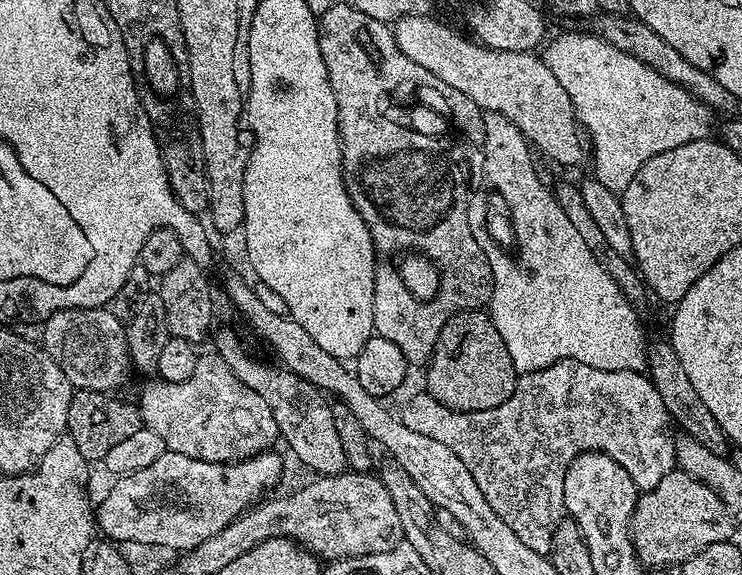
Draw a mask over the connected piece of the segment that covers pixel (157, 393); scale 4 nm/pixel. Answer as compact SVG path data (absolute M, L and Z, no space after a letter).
M219 354L212 356L197 355L194 374L186 378L186 382L166 382L159 378L149 379L148 385L140 392L138 407L143 427L154 430L158 438L162 438L165 449L178 454L186 454L186 458L198 458L202 462L214 462L215 464L231 464L228 456L236 456L239 460L247 456L257 456L256 448L263 452L269 451L268 440L276 444L272 438L272 432L278 436L278 426L272 428L274 414L270 406L266 406L266 398L262 394L254 394L250 386L246 386L232 373L230 366Z

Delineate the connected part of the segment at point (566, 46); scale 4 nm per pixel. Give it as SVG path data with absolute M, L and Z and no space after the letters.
M588 30L564 32L550 40L542 59L554 70L554 78L562 82L562 90L570 94L576 119L590 141L590 160L596 163L594 179L606 190L624 193L630 178L654 154L713 135L712 109L682 86L662 78L658 70L650 70L646 62L638 62L638 58L610 46L610 42Z

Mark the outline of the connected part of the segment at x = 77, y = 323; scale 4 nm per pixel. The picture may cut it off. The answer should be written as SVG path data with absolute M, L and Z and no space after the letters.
M107 307L58 310L43 321L42 347L54 358L62 374L66 374L73 389L111 393L130 372L125 327L125 321L119 320Z

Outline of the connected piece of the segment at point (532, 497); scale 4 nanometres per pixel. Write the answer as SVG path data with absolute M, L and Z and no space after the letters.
M559 360L542 370L523 373L517 379L514 394L510 394L510 398L506 402L502 402L502 406L494 406L494 410L455 412L442 406L442 402L429 396L427 391L420 390L417 396L412 396L405 402L404 412L399 413L399 418L403 424L410 426L410 430L418 430L418 434L426 434L426 438L435 438L445 446L450 446L450 450L454 450L454 454L458 454L458 458L462 458L462 462L466 462L466 470L470 470L470 474L474 474L474 482L478 482L482 494L486 494L486 502L490 502L490 506L494 506L494 514L498 514L498 518L502 518L502 522L506 522L506 526L510 526L510 530L514 530L514 534L518 534L518 538L522 538L522 542L526 542L526 546L530 546L530 550L538 550L538 554L543 556L548 556L551 553L554 530L562 523L562 517L565 515L566 470L570 466L570 462L574 462L574 458L580 452L605 452L610 458L614 458L614 462L618 462L622 466L622 470L626 470L626 474L630 474L630 478L635 482L640 492L649 492L654 486L658 486L658 482L662 482L662 478L666 478L666 474L670 474L676 468L676 436L674 432L671 432L674 424L668 415L666 406L663 405L661 395L658 394L658 390L655 389L652 381L644 372L598 370L594 366L586 366L586 362Z

